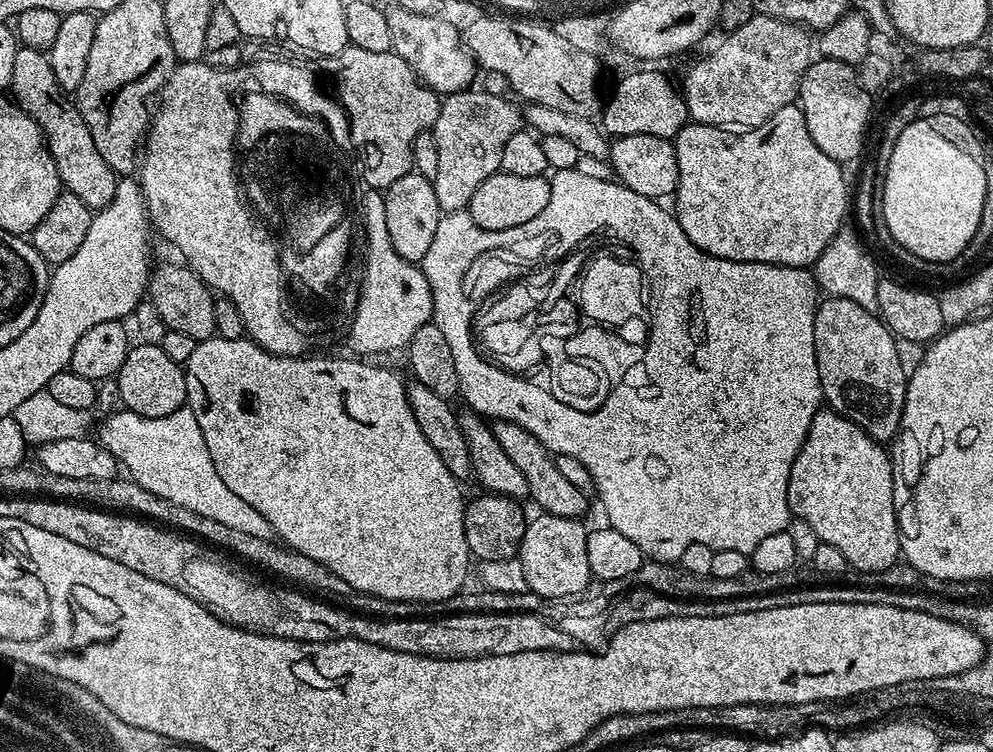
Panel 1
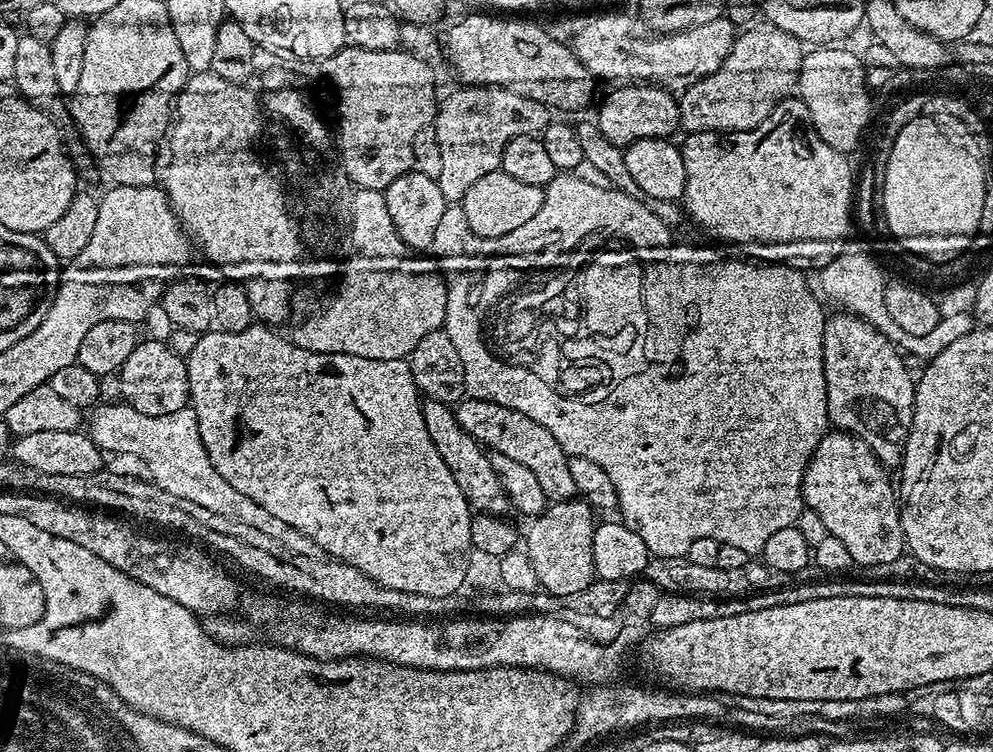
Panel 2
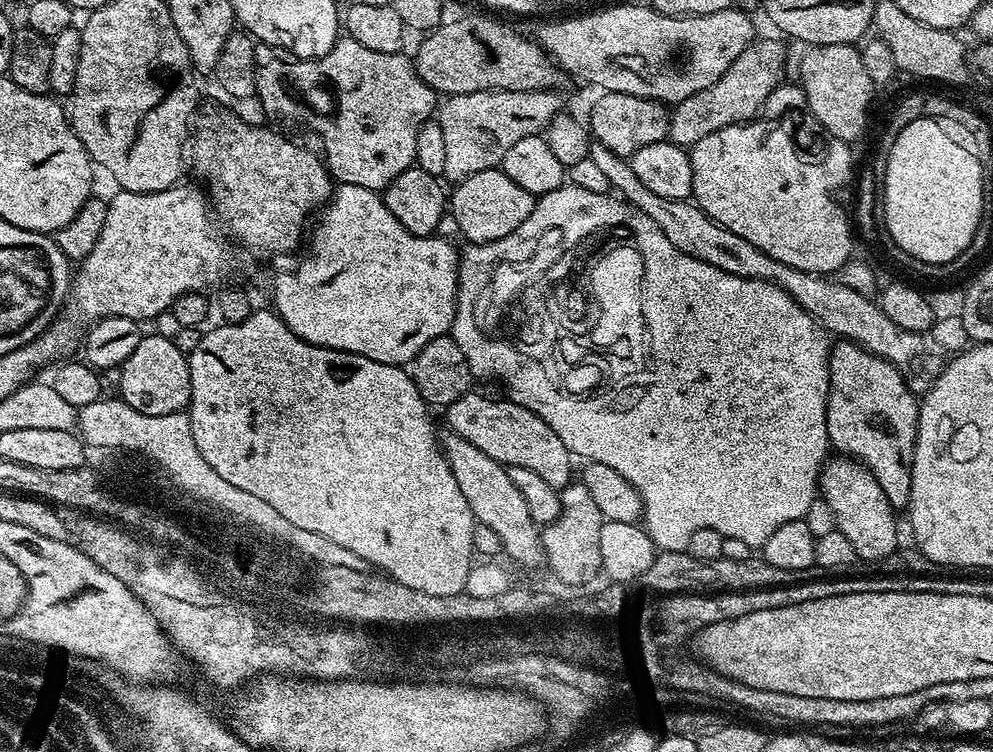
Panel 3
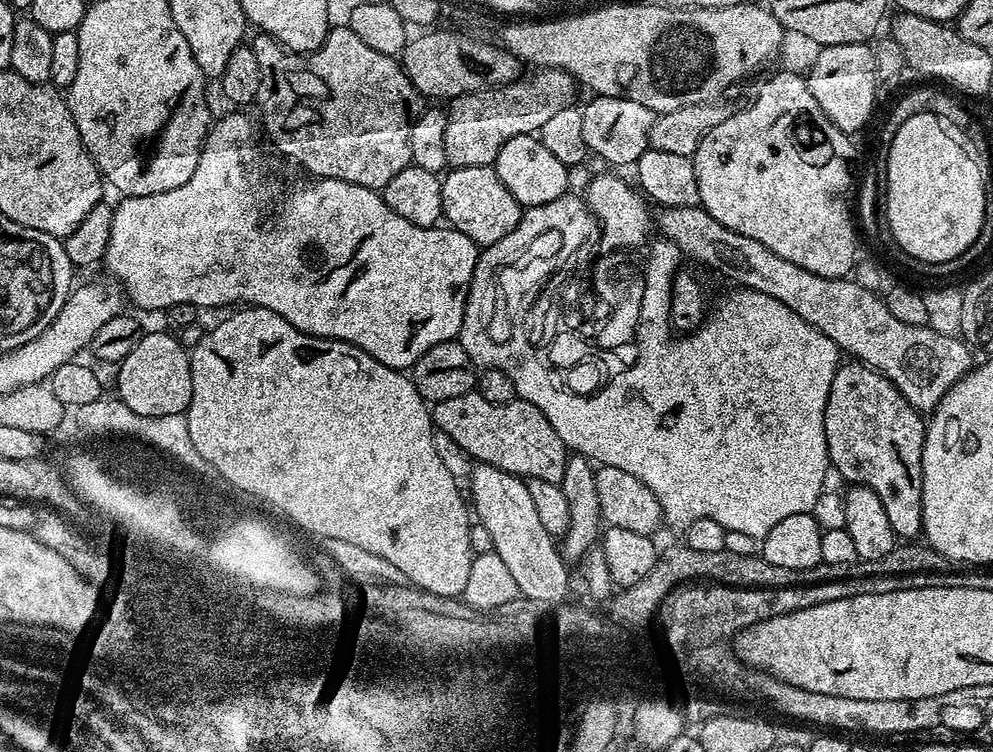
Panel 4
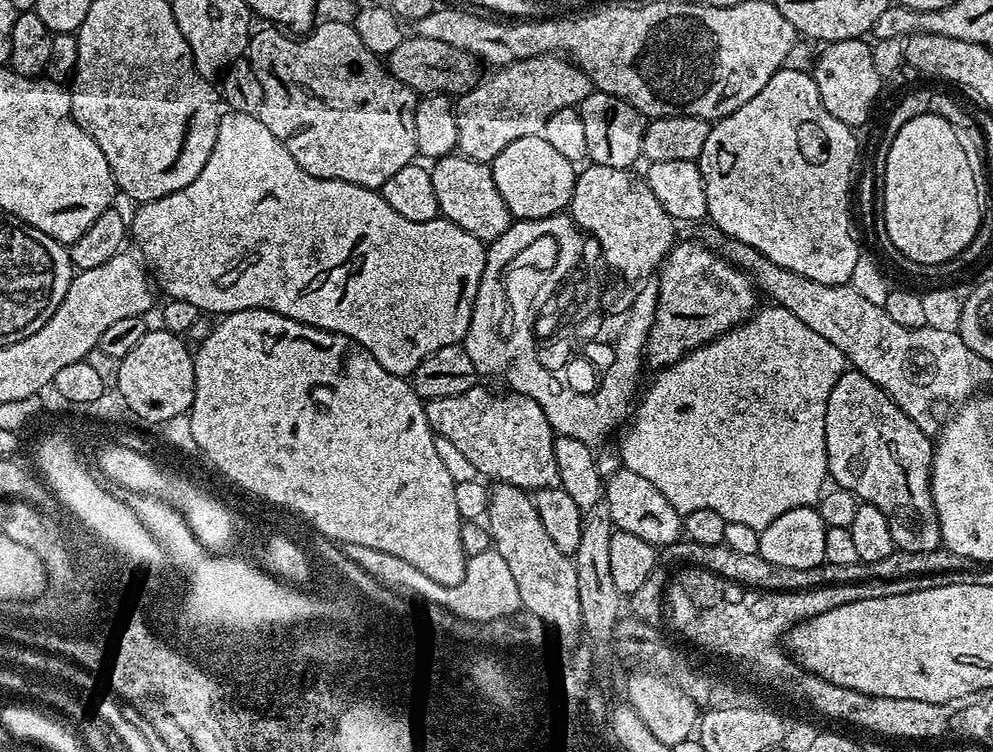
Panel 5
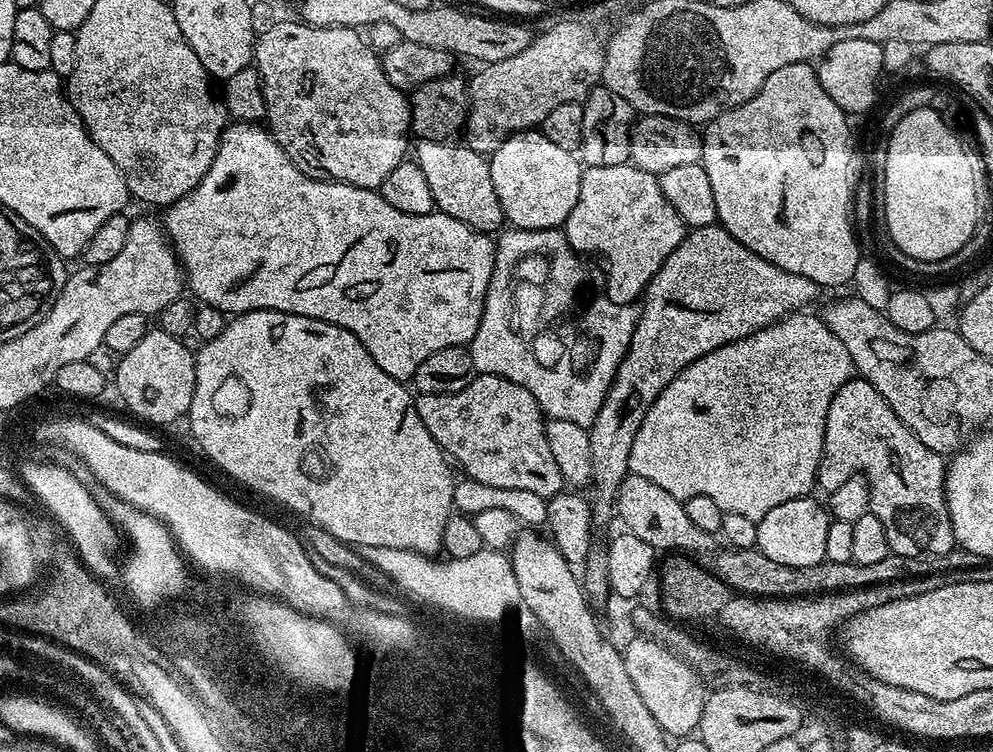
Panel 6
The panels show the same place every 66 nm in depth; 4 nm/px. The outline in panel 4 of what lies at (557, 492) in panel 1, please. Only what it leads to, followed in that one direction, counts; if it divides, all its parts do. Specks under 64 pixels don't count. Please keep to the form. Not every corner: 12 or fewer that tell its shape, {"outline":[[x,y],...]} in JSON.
{"outline":[[480,390],[432,422],[473,461],[560,485],[569,449],[538,406]]}

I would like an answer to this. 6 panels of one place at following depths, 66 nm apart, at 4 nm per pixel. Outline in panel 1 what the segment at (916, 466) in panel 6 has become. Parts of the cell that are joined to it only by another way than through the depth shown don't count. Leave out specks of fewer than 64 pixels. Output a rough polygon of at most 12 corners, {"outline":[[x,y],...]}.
{"outline":[[816,306],[827,407],[895,440],[908,376],[875,311]]}

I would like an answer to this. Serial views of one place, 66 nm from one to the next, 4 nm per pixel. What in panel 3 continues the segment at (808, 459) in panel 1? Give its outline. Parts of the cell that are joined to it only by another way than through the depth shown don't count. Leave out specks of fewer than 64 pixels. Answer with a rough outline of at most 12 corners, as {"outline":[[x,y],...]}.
{"outline":[[829,459],[818,488],[861,561],[898,548],[897,513],[860,461]]}

